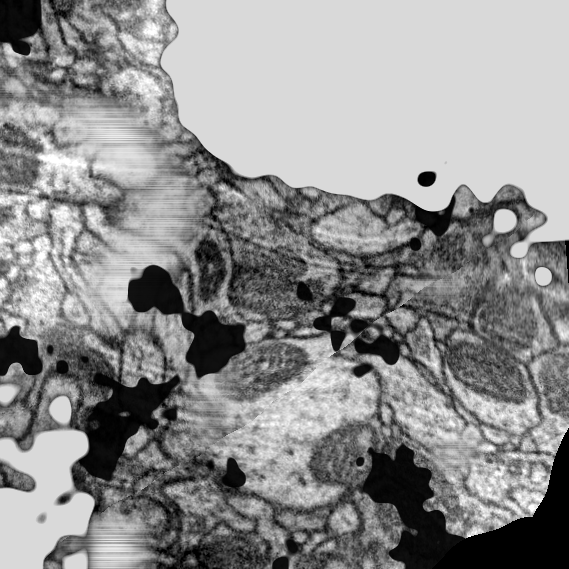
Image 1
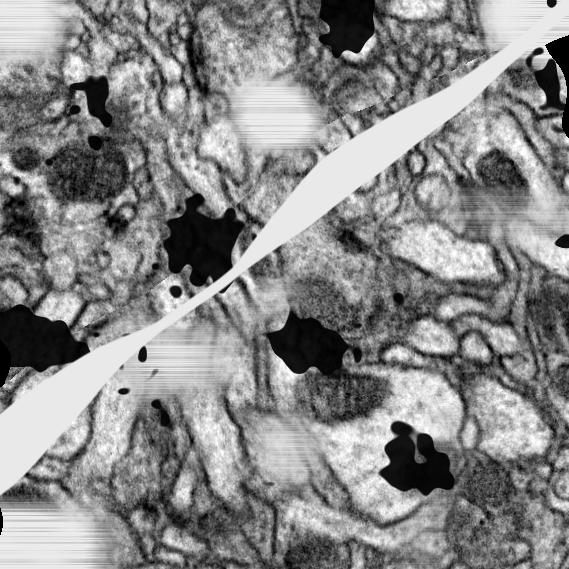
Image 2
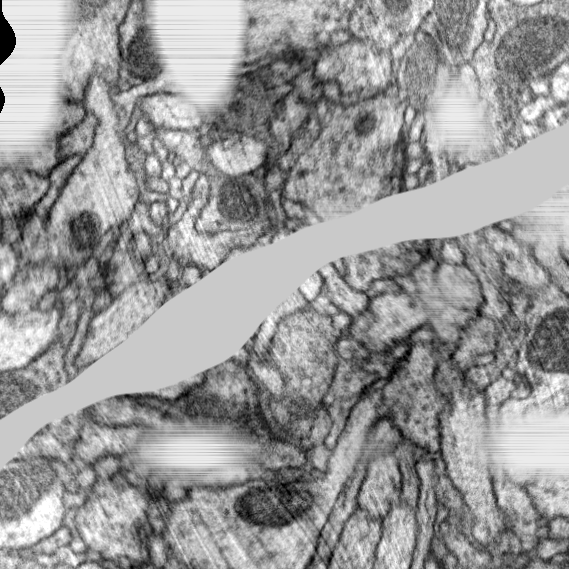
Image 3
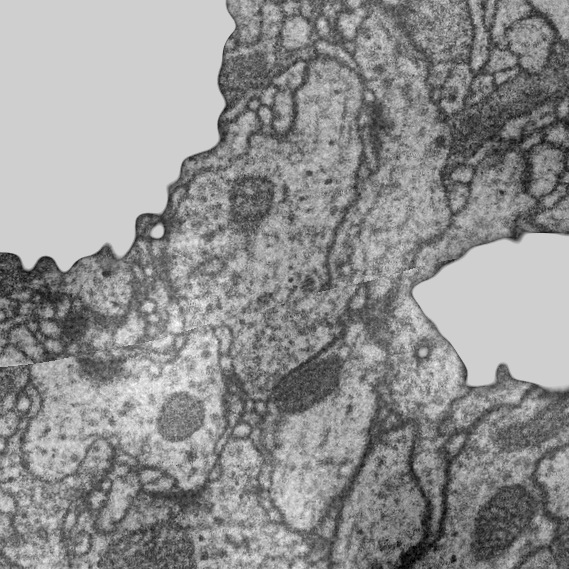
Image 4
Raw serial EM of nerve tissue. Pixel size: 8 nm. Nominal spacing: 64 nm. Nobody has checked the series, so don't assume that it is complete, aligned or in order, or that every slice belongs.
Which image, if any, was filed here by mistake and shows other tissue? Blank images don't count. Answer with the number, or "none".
4

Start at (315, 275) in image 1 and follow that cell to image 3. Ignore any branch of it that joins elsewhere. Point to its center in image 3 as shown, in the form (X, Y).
(304, 351)

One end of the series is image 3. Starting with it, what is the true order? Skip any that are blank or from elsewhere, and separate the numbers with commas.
3, 2, 1

